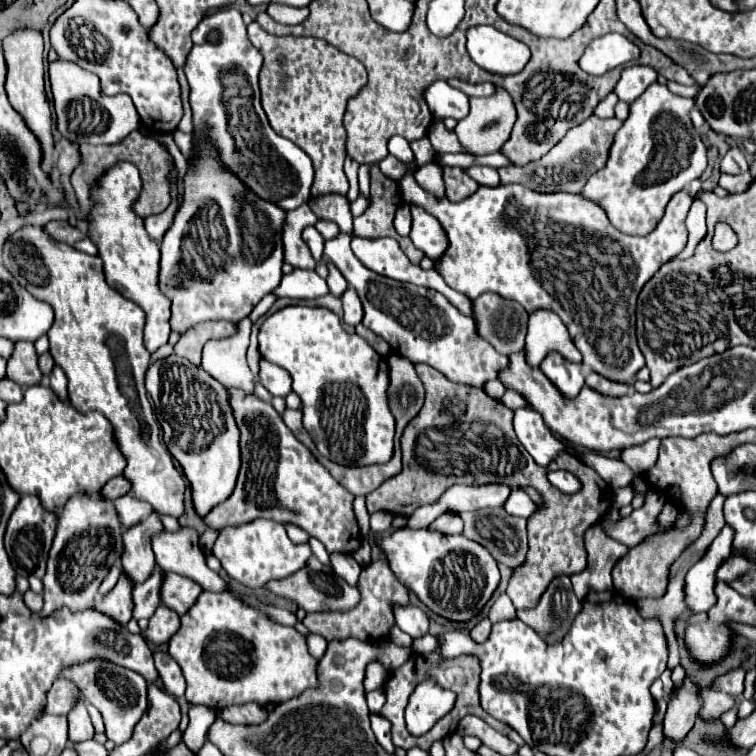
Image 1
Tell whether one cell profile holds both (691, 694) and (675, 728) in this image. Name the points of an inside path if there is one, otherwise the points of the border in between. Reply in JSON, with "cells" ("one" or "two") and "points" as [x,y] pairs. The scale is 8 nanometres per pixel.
{"cells":"one","points":[[681,713]]}

